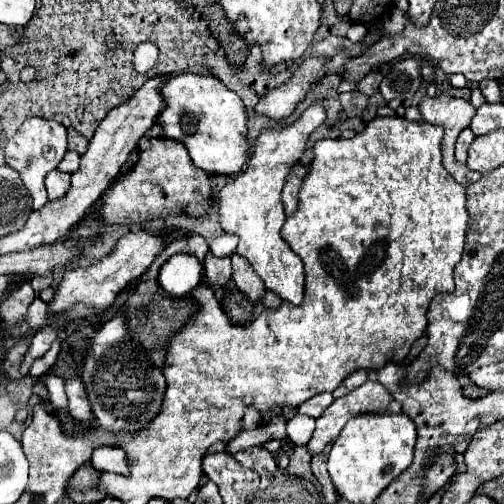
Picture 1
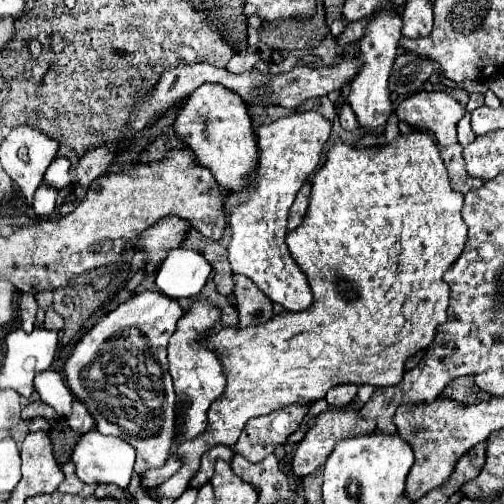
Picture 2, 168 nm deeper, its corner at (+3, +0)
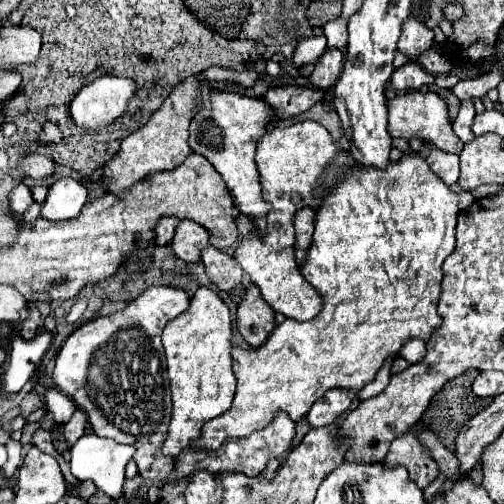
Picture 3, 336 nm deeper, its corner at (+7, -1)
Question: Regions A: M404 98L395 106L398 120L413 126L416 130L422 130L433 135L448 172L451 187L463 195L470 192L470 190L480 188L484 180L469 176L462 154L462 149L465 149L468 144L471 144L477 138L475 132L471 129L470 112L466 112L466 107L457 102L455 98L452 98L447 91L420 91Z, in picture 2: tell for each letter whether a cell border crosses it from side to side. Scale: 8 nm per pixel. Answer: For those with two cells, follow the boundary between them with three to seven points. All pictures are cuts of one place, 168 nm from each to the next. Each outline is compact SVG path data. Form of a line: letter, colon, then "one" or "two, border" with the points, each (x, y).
A: two, border (466, 112), (457, 122), (455, 130), (458, 143), (462, 148)

